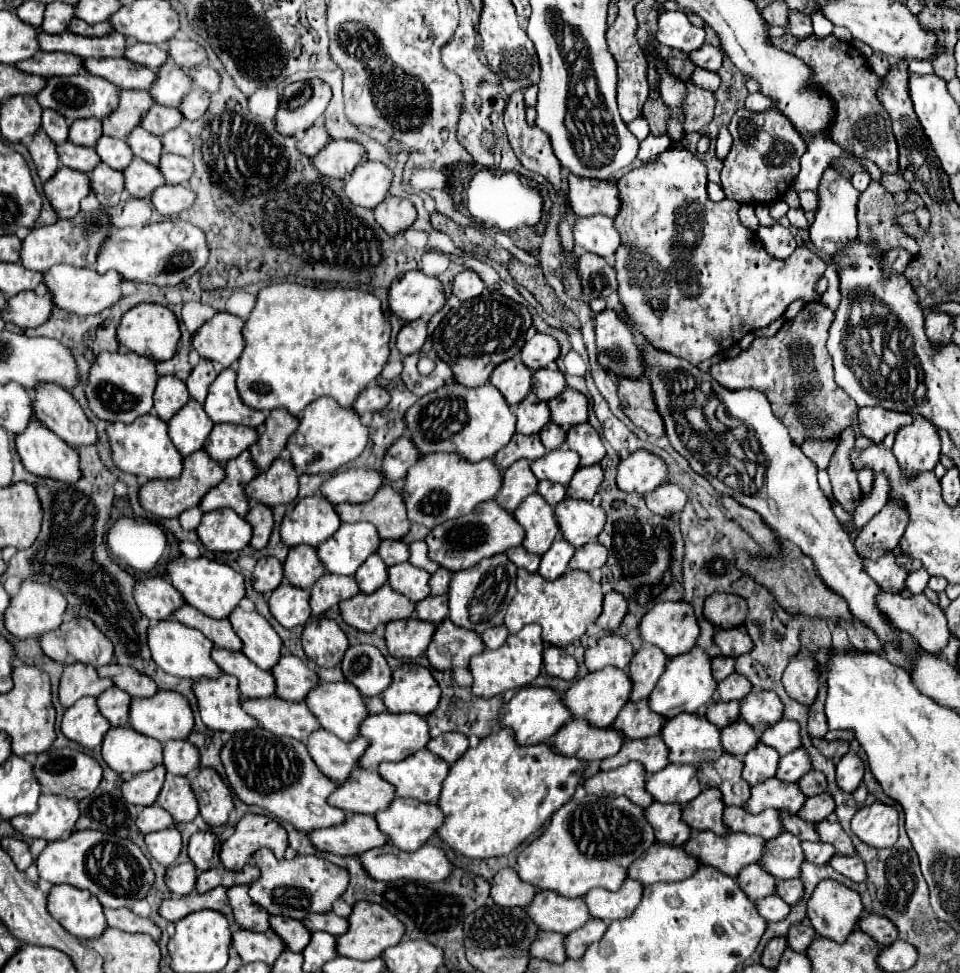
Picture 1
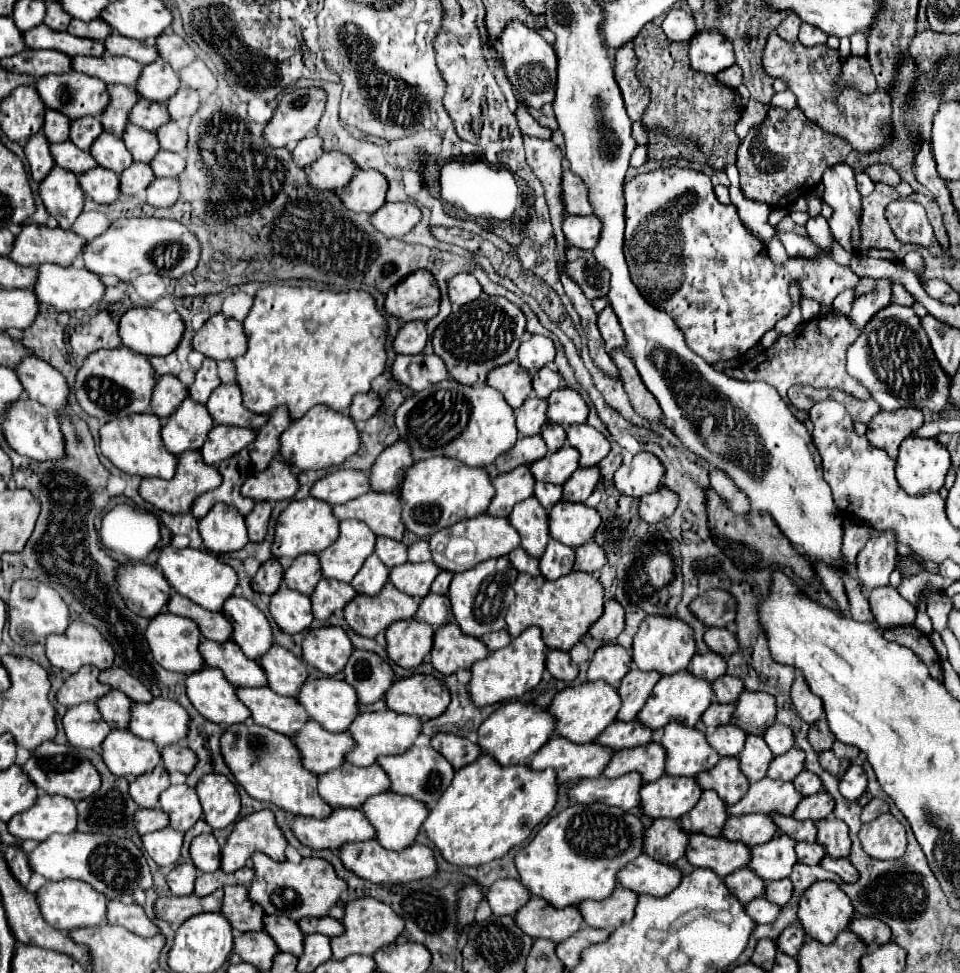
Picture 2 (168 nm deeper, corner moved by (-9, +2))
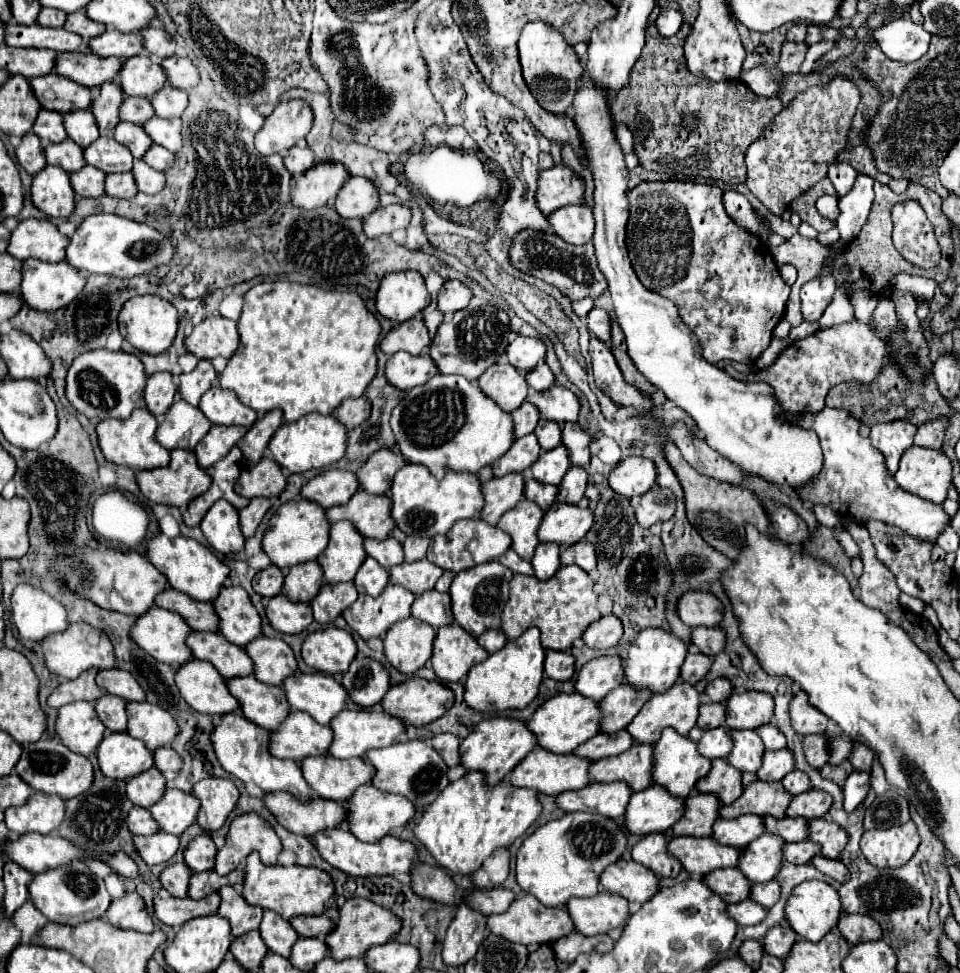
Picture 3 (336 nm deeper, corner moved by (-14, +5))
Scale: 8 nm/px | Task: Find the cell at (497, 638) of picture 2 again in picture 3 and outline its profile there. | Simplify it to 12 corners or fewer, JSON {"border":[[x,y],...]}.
{"border":[[486,630],[478,638],[492,654],[508,642],[502,630]]}

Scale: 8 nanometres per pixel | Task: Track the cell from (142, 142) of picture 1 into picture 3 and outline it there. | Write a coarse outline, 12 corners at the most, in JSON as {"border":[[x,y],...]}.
{"border":[[120,122],[114,138],[142,158],[154,144],[142,126]]}

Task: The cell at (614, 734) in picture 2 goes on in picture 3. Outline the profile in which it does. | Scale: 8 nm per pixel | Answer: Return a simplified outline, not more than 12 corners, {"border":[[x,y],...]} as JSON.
{"border":[[626,730],[598,732],[574,754],[596,760],[626,752],[634,740]]}

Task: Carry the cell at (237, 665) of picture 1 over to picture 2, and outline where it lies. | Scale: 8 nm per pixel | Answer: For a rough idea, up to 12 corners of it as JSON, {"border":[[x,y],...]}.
{"border":[[203,639],[199,653],[235,687],[265,687],[261,665],[233,641]]}

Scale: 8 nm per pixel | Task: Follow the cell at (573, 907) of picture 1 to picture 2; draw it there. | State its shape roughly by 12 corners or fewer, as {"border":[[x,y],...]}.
{"border":[[529,897],[515,923],[533,939],[565,941],[583,925],[577,907]]}

